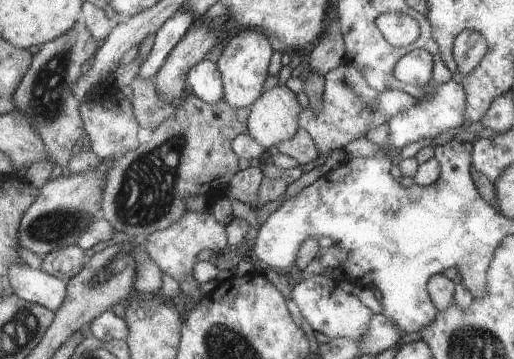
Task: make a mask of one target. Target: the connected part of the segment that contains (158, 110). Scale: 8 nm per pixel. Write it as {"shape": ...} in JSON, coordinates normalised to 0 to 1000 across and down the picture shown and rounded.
{"shape":[[[265,212],[255,228],[255,295],[263,331],[274,354],[300,365],[321,331],[340,318],[342,290],[323,287],[304,253],[296,220],[282,223]]]}

